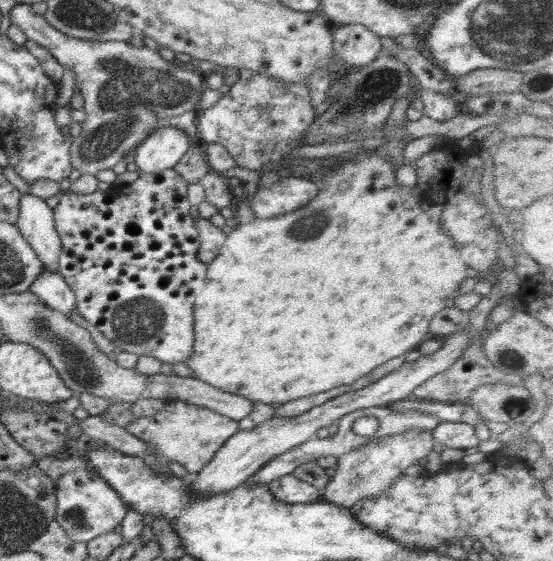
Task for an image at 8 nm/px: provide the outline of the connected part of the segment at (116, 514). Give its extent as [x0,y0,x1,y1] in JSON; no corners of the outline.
[56,468,130,543]

